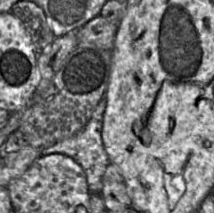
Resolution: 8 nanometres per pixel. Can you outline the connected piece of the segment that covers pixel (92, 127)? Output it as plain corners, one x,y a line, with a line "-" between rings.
105,92
103,98
95,107
90,120
82,130
41,150
41,156
59,153
74,159
86,174
90,195
101,195
103,175
110,163
102,142
103,116
106,105

